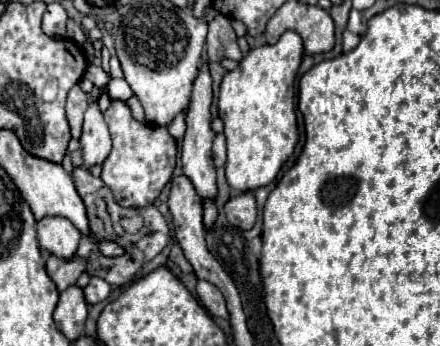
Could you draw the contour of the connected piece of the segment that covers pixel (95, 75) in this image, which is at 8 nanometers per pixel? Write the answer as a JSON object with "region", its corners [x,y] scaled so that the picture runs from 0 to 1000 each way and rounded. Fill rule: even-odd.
{"region":[[[205,185],[200,191],[200,202],[195,202],[195,214],[191,214],[214,249],[232,249],[232,243],[241,243],[245,237],[245,214],[232,202],[232,197],[223,197],[223,191],[214,191],[214,185]]]}

